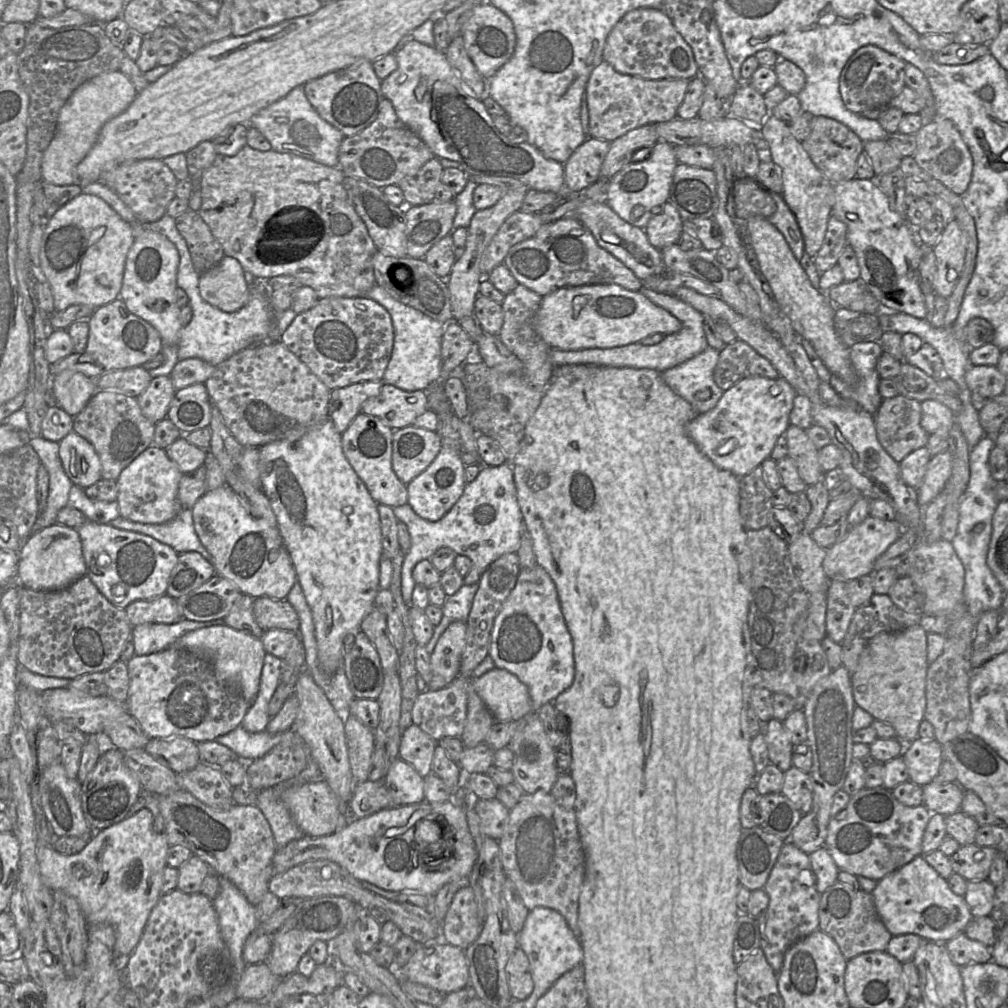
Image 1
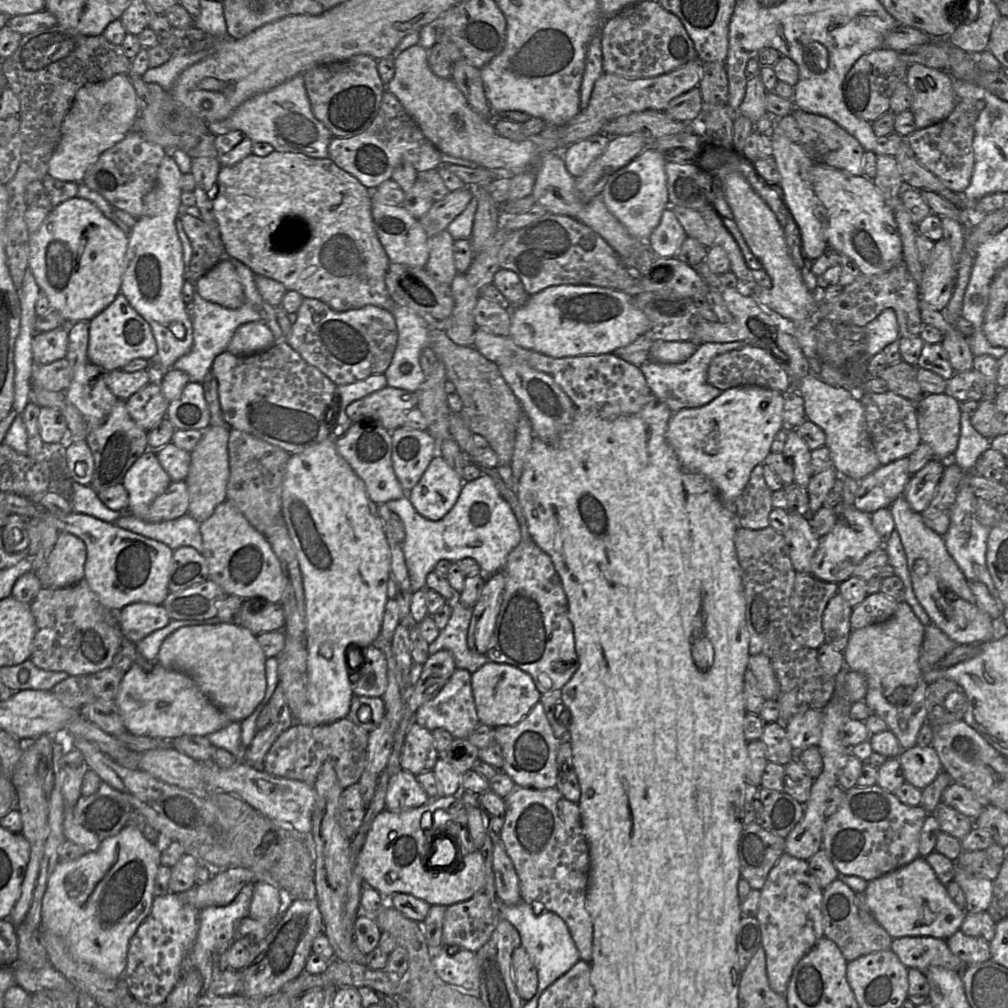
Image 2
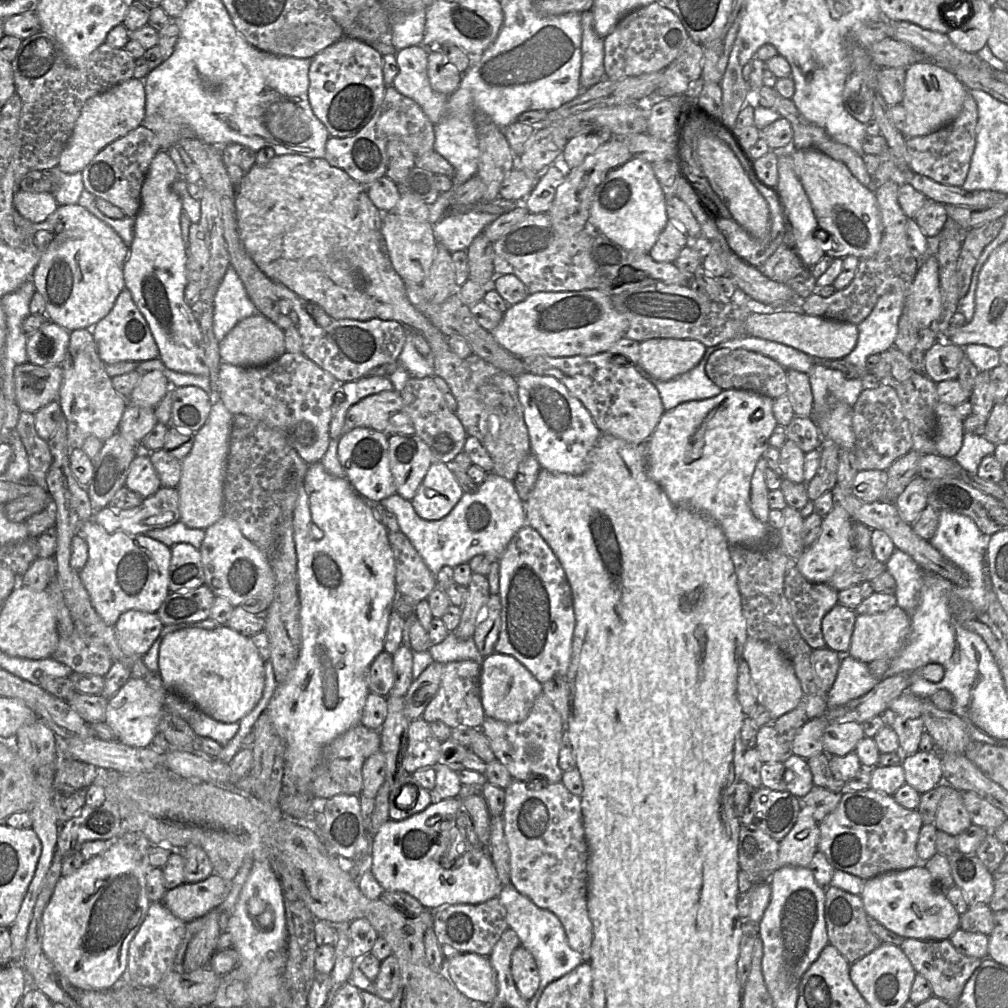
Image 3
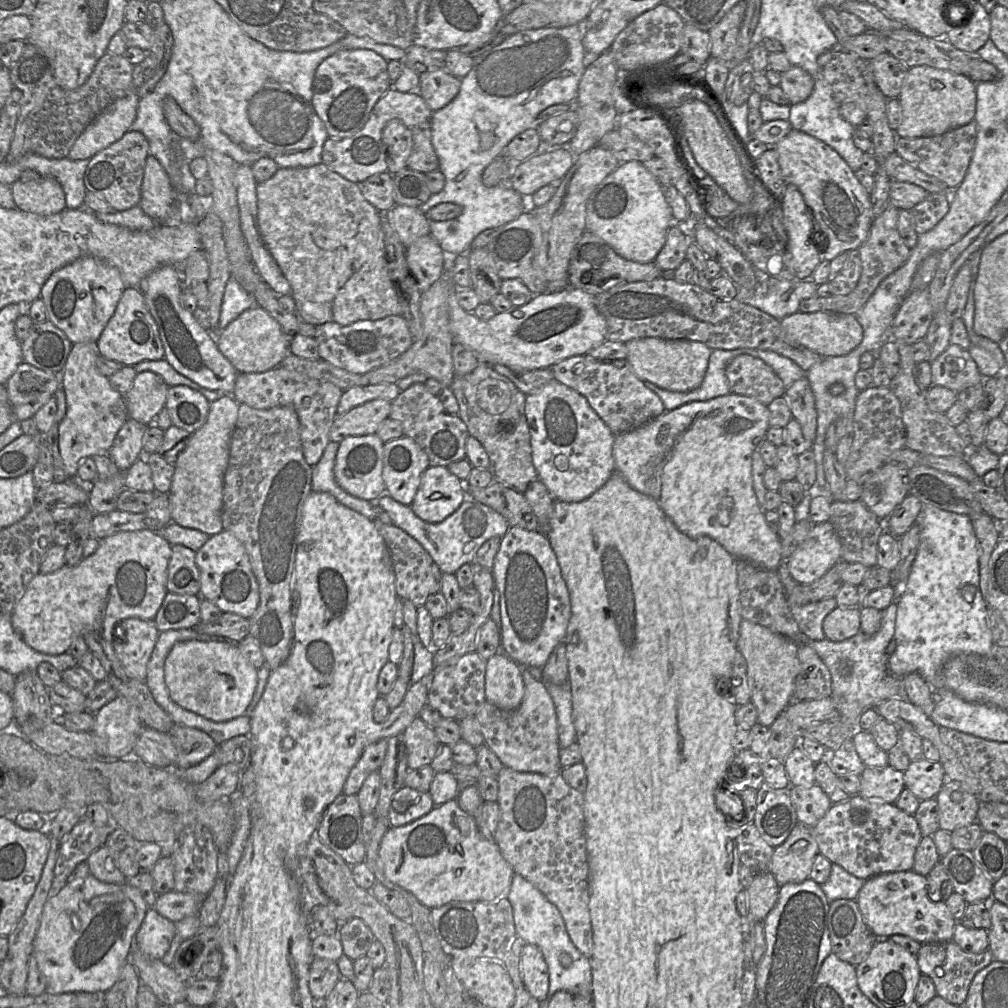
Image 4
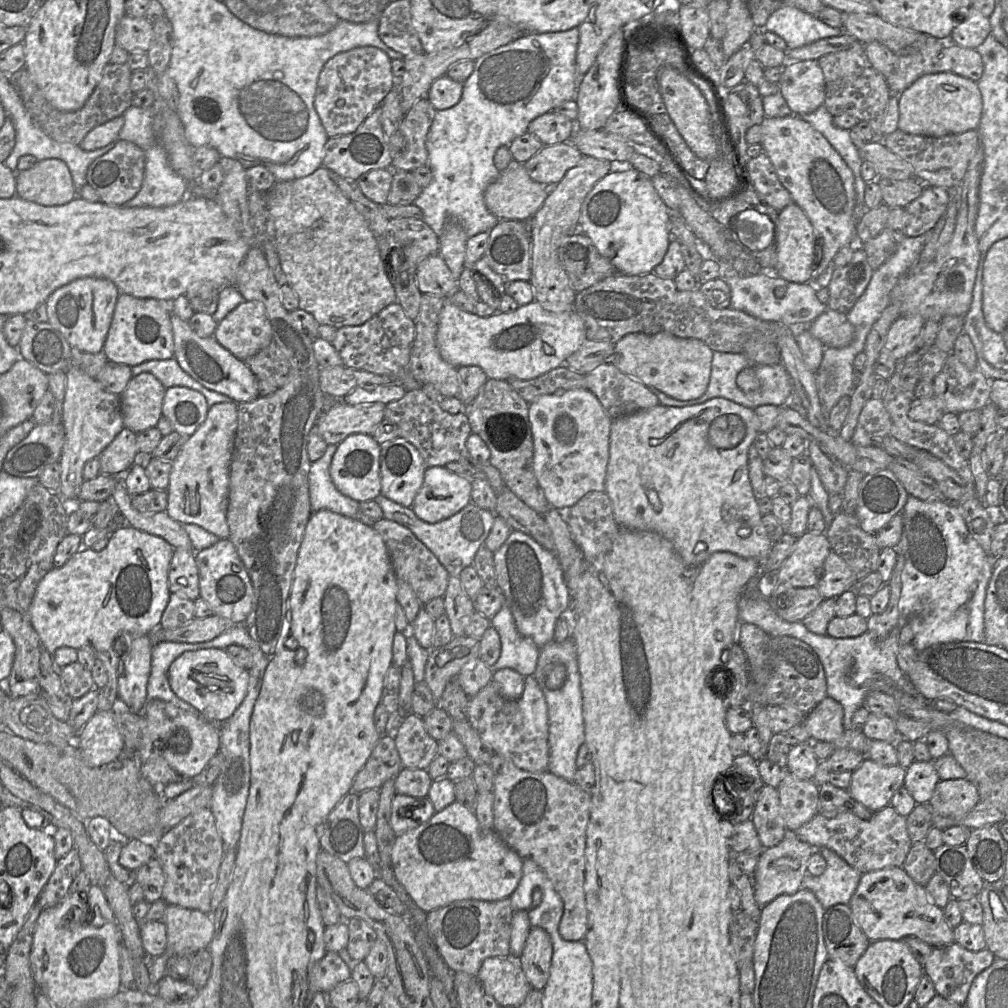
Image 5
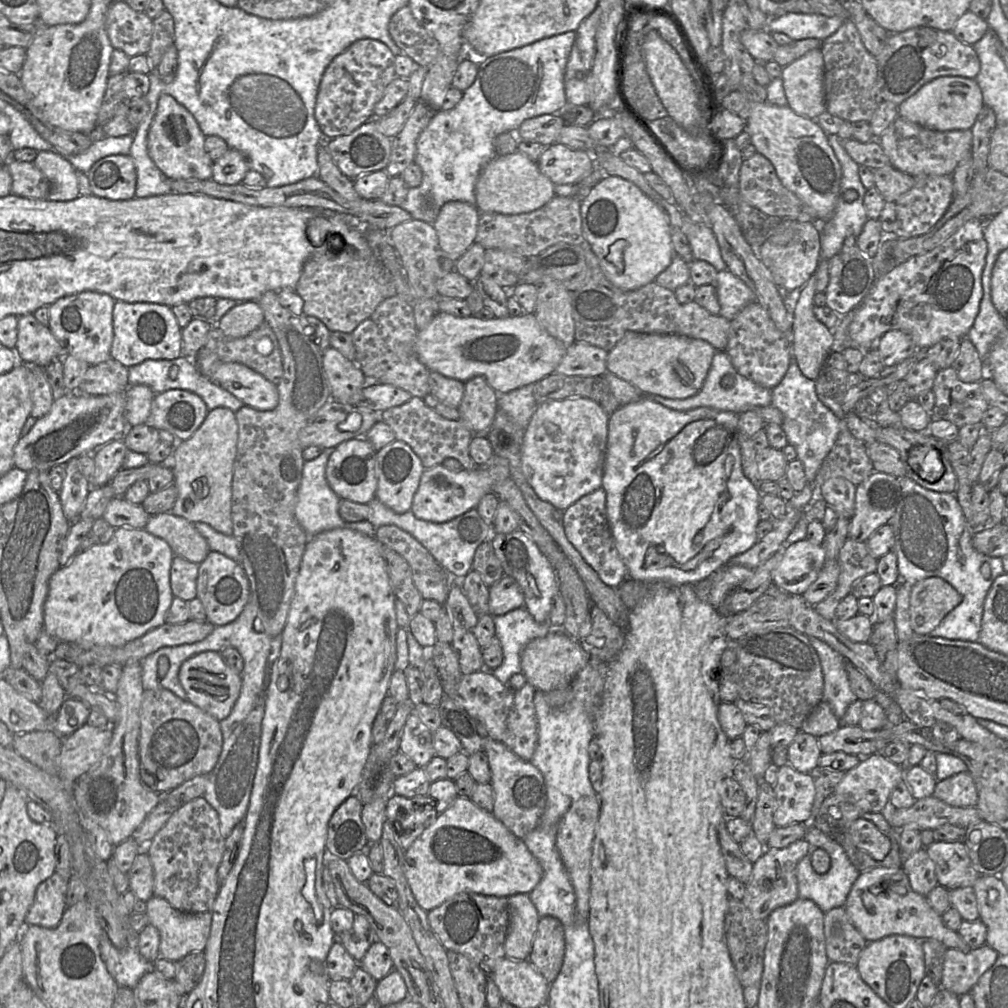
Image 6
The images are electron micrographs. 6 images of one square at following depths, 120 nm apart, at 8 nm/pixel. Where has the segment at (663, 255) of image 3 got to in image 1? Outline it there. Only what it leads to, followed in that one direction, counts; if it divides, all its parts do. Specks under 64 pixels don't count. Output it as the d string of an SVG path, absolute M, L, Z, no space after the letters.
M667 201L662 205L662 211L653 215L644 229L652 246L661 250L672 244L677 244L683 231L683 219L675 206Z

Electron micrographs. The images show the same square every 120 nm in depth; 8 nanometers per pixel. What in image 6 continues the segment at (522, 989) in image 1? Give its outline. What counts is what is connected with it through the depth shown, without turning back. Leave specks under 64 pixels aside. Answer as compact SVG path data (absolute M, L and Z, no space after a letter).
M551 916L541 917L528 961L549 982L558 976L565 954L562 923Z

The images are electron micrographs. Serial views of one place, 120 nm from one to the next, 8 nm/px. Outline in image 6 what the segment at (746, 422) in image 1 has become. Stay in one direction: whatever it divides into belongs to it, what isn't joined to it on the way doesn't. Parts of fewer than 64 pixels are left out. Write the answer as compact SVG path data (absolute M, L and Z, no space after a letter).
M642 396L635 402L621 406L609 418L602 488L606 492L608 522L616 549L626 567L627 578L644 583L696 584L727 565L731 558L746 552L756 544L758 541L756 528L760 522L758 505L761 493L759 486L752 483L742 470L738 427L739 414L710 407L677 411L664 407L647 396Z

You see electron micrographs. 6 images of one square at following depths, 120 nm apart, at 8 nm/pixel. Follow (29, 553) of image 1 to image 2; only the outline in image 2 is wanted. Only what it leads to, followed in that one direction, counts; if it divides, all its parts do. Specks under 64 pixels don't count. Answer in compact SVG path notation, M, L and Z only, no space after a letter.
M59 532L45 568L34 573L42 587L64 588L84 579L85 561L84 542L68 532Z

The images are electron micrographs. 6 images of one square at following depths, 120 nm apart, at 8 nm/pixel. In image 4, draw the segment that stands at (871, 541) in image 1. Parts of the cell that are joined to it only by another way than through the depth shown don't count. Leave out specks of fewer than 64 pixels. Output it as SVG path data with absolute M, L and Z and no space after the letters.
M830 521L812 526L803 543L786 560L792 578L799 584L812 584L841 559L840 541Z

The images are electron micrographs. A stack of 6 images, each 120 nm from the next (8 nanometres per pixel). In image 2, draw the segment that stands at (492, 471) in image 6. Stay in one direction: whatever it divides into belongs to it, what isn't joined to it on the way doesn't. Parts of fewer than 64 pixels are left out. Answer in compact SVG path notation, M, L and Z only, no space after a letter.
M437 454L407 497L422 517L438 521L454 507L463 483L462 477Z

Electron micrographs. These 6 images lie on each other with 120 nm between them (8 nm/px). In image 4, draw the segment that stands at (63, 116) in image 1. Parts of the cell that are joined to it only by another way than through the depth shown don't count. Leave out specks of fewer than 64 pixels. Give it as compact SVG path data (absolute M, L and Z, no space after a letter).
M135 91L110 104L85 128L67 157L71 160L91 159L120 140L136 119L139 100Z

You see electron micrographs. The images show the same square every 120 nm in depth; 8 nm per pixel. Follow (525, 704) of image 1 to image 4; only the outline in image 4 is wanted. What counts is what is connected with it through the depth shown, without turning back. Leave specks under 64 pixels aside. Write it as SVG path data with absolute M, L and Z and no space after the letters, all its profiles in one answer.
M503 652L486 661L486 701L502 710L514 710L522 702L525 685L522 667Z

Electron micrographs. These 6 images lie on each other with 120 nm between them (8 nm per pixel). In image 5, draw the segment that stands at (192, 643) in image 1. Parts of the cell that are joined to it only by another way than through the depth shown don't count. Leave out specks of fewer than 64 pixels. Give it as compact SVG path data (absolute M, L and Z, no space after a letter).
M207 648L179 655L169 666L168 681L174 694L197 709L200 716L221 724L232 716L244 699L249 674L231 659L225 649Z

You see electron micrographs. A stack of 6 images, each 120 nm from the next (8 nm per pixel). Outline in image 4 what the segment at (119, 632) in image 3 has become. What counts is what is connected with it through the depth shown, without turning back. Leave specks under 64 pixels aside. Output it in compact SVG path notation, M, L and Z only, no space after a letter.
M136 617L126 618L117 623L113 628L113 635L117 626L120 626L123 629L123 640L118 640L113 637L112 645L117 658L129 677L145 681L147 676L147 664L160 631L157 629L154 620Z

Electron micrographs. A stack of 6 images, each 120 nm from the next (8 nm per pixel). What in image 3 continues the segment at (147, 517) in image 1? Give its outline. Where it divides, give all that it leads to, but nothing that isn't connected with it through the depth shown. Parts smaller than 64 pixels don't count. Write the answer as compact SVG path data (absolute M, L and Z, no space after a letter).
M139 452L133 459L126 476L125 486L143 498L153 495L161 487L148 453Z

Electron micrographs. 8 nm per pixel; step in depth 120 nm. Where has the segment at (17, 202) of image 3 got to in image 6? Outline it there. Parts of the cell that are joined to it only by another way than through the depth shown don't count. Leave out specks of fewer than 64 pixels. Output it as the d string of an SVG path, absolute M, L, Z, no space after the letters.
M39 151L33 161L47 177L51 201L71 201L79 197L77 171L72 164L57 152Z

